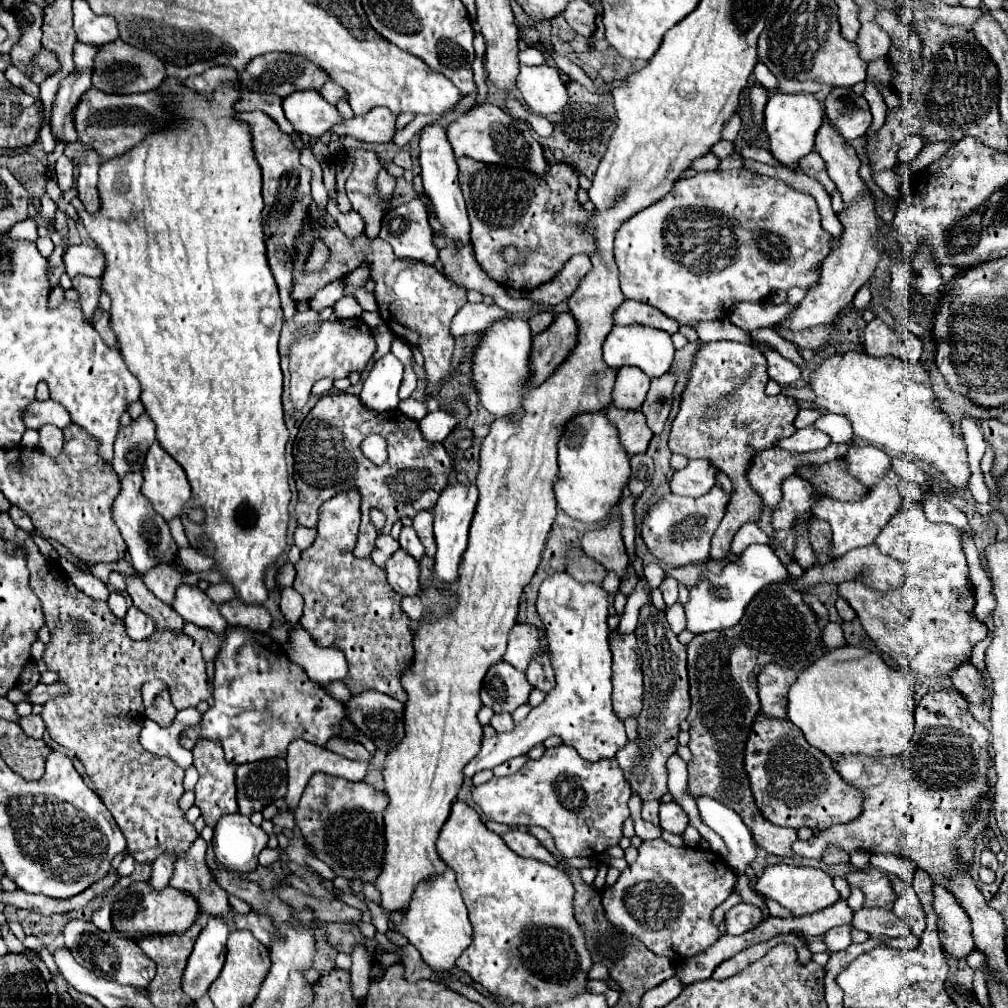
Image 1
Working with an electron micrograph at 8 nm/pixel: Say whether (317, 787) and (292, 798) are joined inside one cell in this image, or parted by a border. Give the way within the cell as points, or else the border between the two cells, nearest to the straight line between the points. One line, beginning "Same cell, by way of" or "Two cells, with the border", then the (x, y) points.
Two cells, with the border (294, 812), (298, 808), (300, 797), (308, 781), (316, 773), (327, 773), (336, 777), (343, 777), (348, 779), (348, 781), (358, 782), (364, 780)

